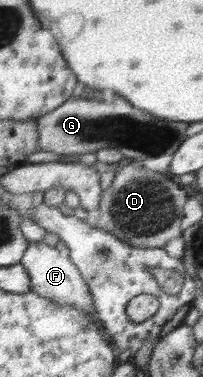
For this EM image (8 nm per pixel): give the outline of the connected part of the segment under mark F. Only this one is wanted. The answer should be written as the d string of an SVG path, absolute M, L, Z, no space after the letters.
M44 241L32 242L24 253L23 260L19 261L19 263L24 266L30 276L30 292L34 292L34 294L42 298L50 298L60 307L73 305L79 311L93 317L95 301L92 299L89 285L66 253L59 252L55 246L50 246Z

